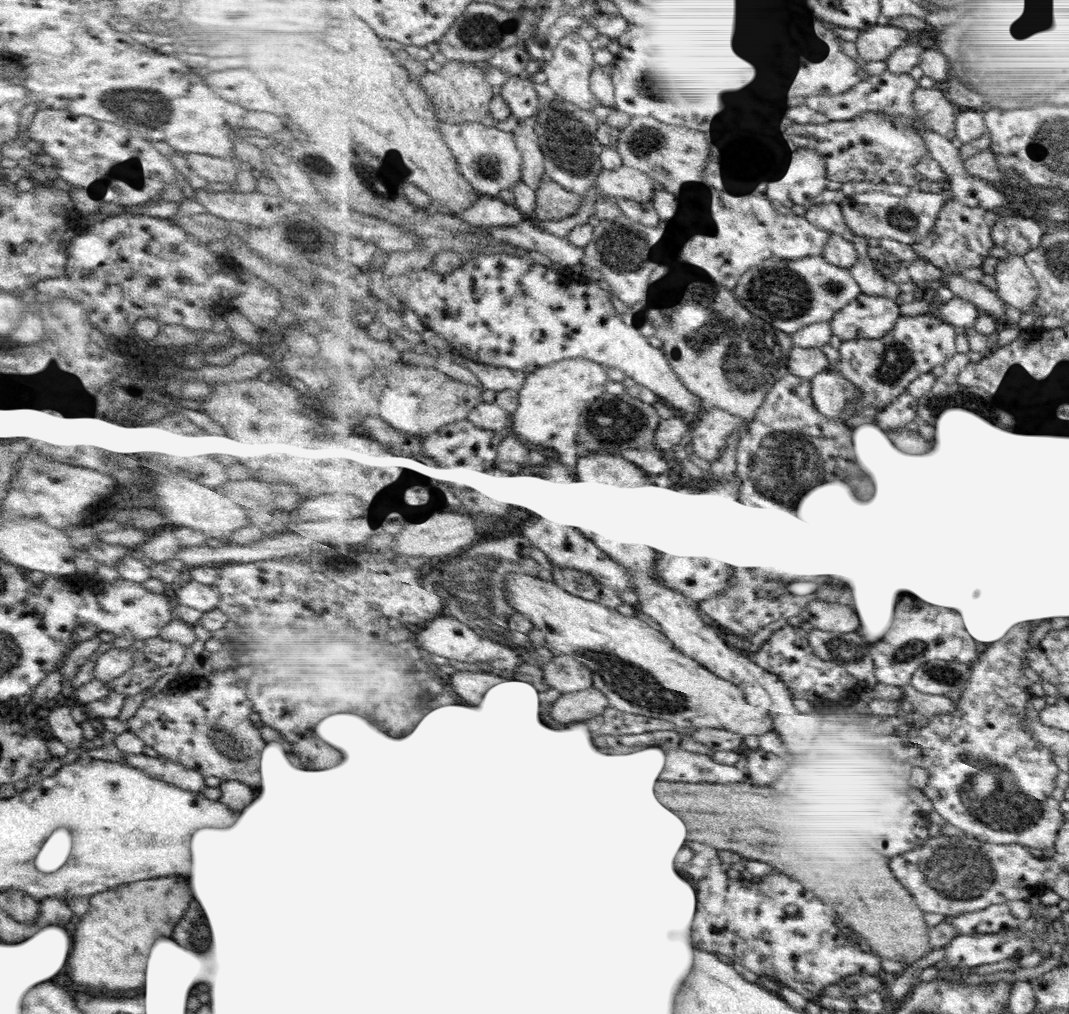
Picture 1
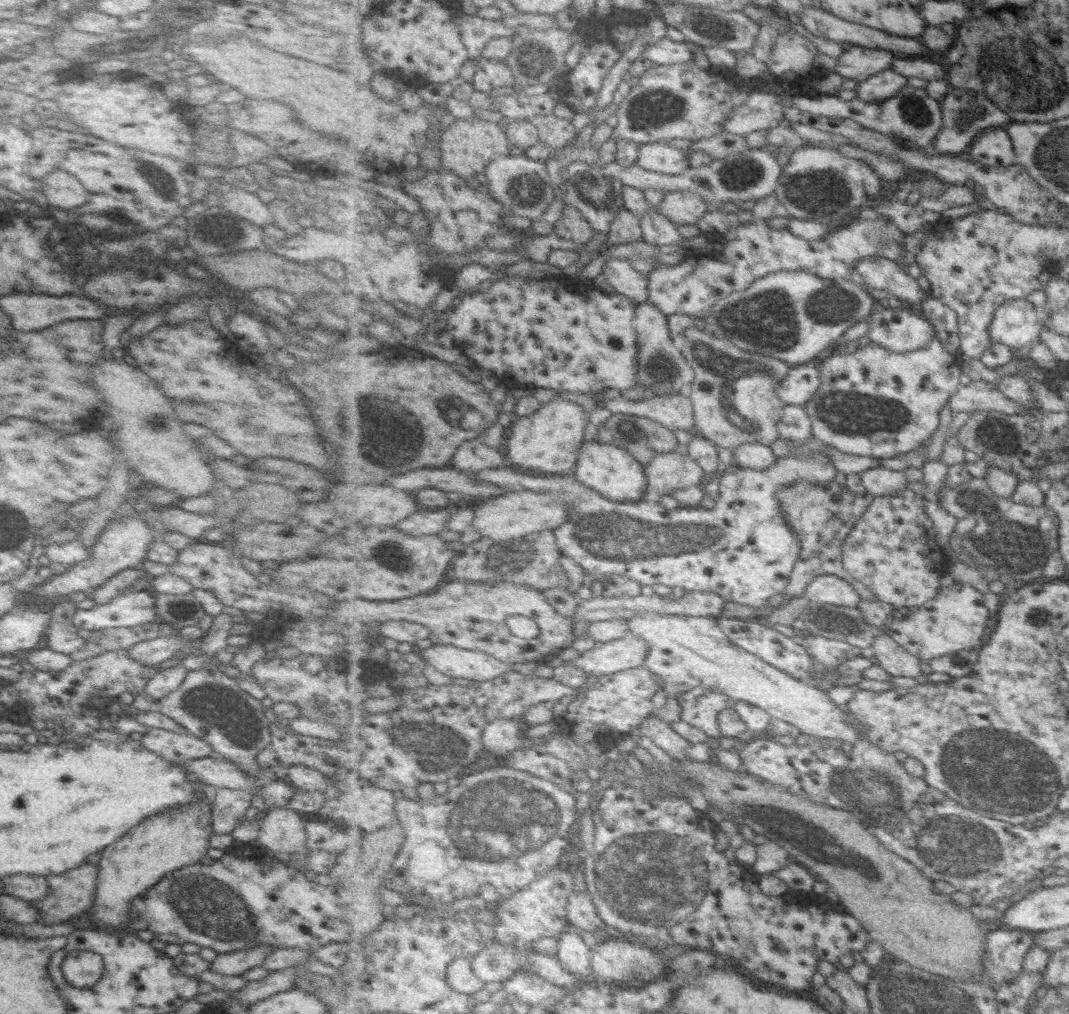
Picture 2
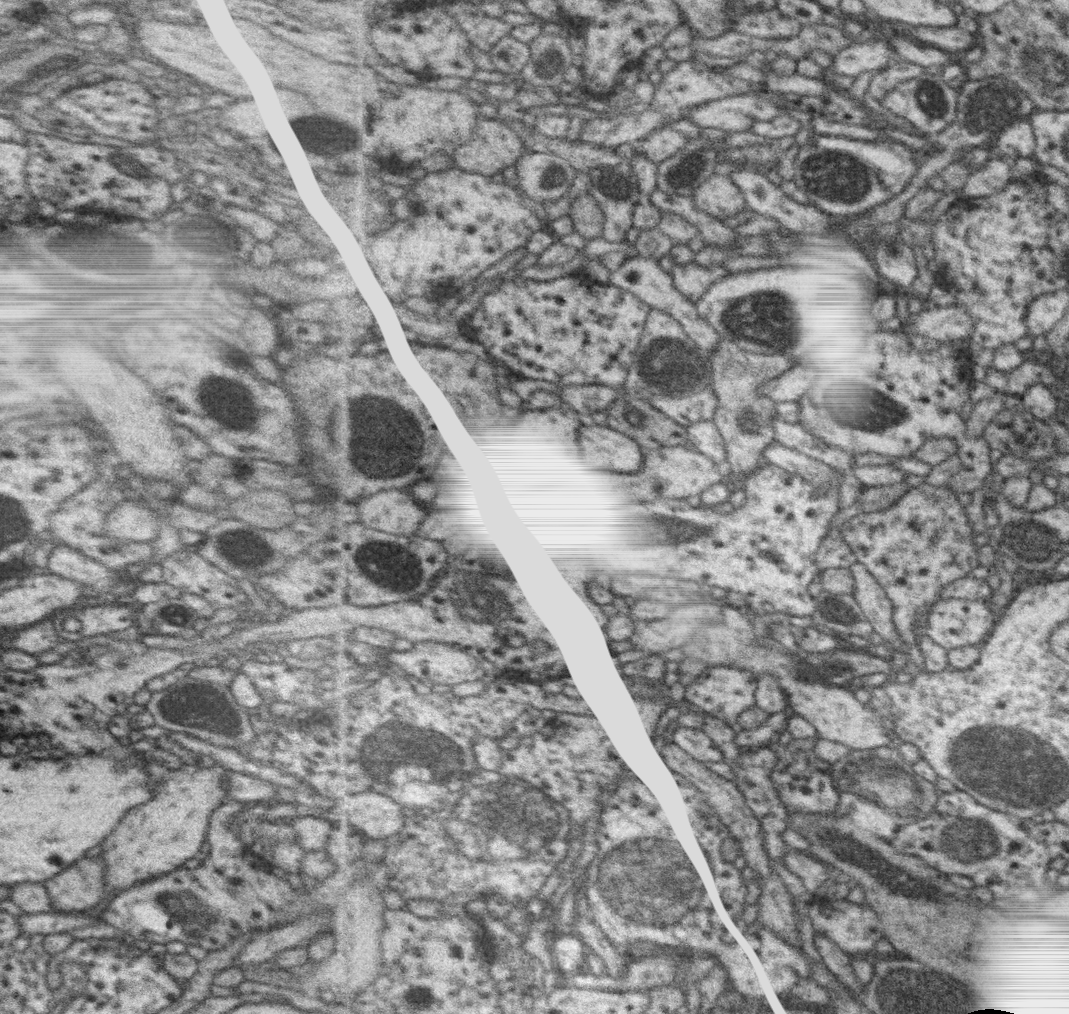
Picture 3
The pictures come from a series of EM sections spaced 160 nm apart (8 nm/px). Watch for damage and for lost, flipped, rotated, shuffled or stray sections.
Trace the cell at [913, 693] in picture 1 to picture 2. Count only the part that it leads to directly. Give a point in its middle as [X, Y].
[890, 655]

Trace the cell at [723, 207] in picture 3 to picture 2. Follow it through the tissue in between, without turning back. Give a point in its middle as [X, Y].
[683, 208]

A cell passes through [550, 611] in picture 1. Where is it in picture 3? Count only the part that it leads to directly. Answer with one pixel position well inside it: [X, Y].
[838, 715]

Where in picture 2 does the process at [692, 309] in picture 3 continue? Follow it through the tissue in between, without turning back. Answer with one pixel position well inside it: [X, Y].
[621, 276]

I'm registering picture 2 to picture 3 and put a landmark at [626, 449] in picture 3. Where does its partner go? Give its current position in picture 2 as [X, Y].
[618, 453]

